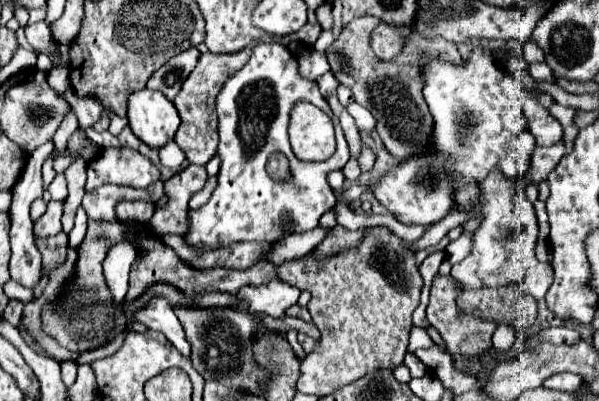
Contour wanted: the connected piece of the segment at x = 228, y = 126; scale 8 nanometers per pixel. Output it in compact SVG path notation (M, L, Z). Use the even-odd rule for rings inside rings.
M272 42L272 44L258 44L258 46L254 48L254 52L252 52L252 56L250 56L250 60L248 60L248 62L246 62L246 64L244 64L244 66L242 66L242 68L238 70L238 72L234 72L234 74L232 74L232 76L230 76L230 78L228 78L228 80L226 80L226 82L222 84L222 88L220 88L220 94L218 94L218 98L216 98L216 110L218 110L218 118L220 118L220 124L218 124L218 132L220 132L220 144L218 144L218 156L220 156L220 160L222 160L222 164L220 164L220 172L218 172L218 186L216 186L216 190L214 190L214 194L212 194L212 198L210 198L210 202L208 202L206 206L202 206L202 208L200 208L200 210L196 210L196 212L190 212L190 220L192 220L192 228L190 228L190 234L186 234L186 236L184 236L184 238L186 238L186 242L188 242L190 246L194 246L196 250L202 250L204 246L210 246L210 248L212 248L212 246L226 246L226 244L232 244L232 242L242 242L242 240L266 240L266 242L270 242L270 244L274 244L274 242L278 242L278 240L282 240L284 236L288 236L288 232L304 232L304 230L310 230L310 228L314 228L314 226L318 226L318 220L322 218L322 214L324 214L324 212L328 212L328 210L330 210L330 208L332 208L332 206L336 204L336 194L334 194L334 190L332 190L332 188L328 186L328 182L326 182L326 174L328 174L330 170L340 170L340 168L344 168L344 164L348 162L348 146L346 146L346 140L344 140L344 134L342 134L342 128L340 128L340 124L338 124L338 120L334 118L334 114L332 114L332 110L330 110L330 106L328 106L328 102L326 102L326 100L322 98L322 94L318 92L318 86L316 86L316 82L306 82L306 80L304 80L304 78L302 78L302 76L298 74L298 62L296 62L296 56L294 56L294 54L292 54L290 50L286 50L286 48L282 46L282 44L276 44L276 42ZM300 100L306 100L306 102L310 102L310 104L314 104L314 106L318 106L318 108L320 108L320 110L322 110L324 114L328 114L328 116L330 116L330 118L334 120L334 128L336 128L336 142L338 142L338 146L336 146L336 152L334 152L334 160L324 160L324 162L302 162L302 160L298 160L298 158L294 156L294 152L292 152L292 146L290 146L290 140L288 140L288 124L290 124L290 110L292 110L292 108L294 108L294 104L298 104ZM272 152L284 152L284 154L288 156L288 160L290 160L290 174L292 174L292 176L290 176L290 178L288 178L286 182L284 182L284 180L280 180L280 182L276 182L276 180L272 180L272 178L270 178L270 174L266 172L266 160L268 160L268 156L270 156ZM282 212L288 212L288 214L292 216L292 222L294 222L294 226L292 226L292 228L290 228L288 232L286 232L286 230L282 228L282 220L280 220L280 216L282 216Z

